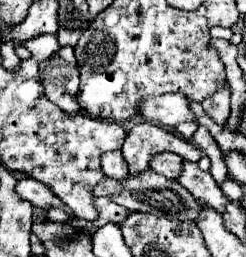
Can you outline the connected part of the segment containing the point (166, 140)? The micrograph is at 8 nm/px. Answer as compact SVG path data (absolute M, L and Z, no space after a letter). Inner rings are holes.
M139 122L131 128L131 132L127 134L127 140L121 148L123 158L129 164L129 172L131 174L139 174L149 170L149 158L155 152L161 150L169 150L179 154L183 160L189 162L199 162L203 152L199 148L195 148L191 142L177 138L175 134L163 130L157 124L151 122Z

